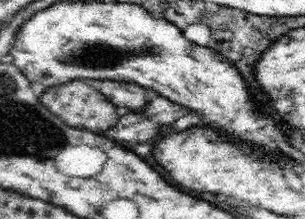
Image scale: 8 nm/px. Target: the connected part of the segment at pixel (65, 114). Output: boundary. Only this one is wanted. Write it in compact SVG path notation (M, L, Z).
M84 79L53 85L42 93L39 100L71 128L87 128L91 132L99 133L113 128L119 120L115 105L99 90L87 85Z

